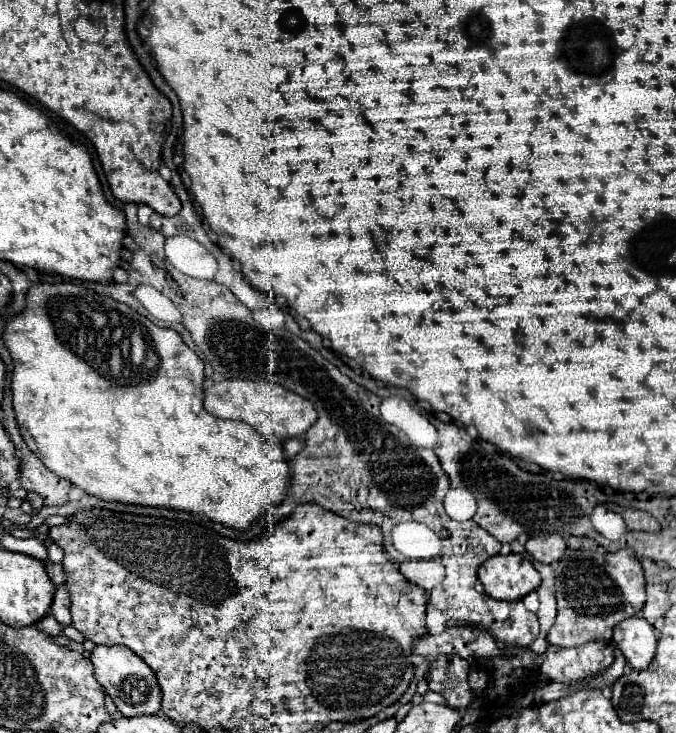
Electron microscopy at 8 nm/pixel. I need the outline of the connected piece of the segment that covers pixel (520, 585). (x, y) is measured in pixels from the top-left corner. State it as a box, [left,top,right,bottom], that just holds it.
[479,555,541,601]

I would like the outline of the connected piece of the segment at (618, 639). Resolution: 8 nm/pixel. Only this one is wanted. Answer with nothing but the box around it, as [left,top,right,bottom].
[613,617,657,669]

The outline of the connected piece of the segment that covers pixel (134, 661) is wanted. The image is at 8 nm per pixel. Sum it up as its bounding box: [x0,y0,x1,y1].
[91,645,161,717]

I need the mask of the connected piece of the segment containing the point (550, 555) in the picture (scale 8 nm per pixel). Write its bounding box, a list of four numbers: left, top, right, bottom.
[525,533,567,565]

